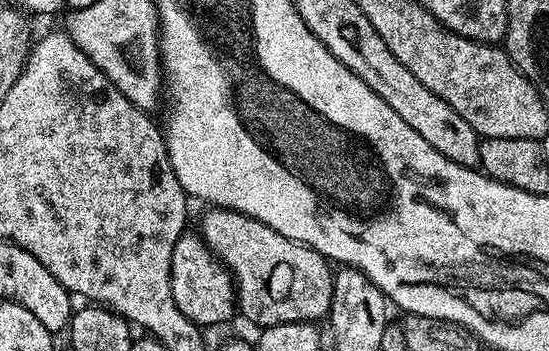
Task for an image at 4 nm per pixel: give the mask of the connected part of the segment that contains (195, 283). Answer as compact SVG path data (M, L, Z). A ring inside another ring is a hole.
M182 234L176 241L171 256L171 290L172 299L183 316L187 316L195 325L206 327L228 323L229 317L235 314L235 287L233 276L226 270L212 252L205 247L200 236Z

